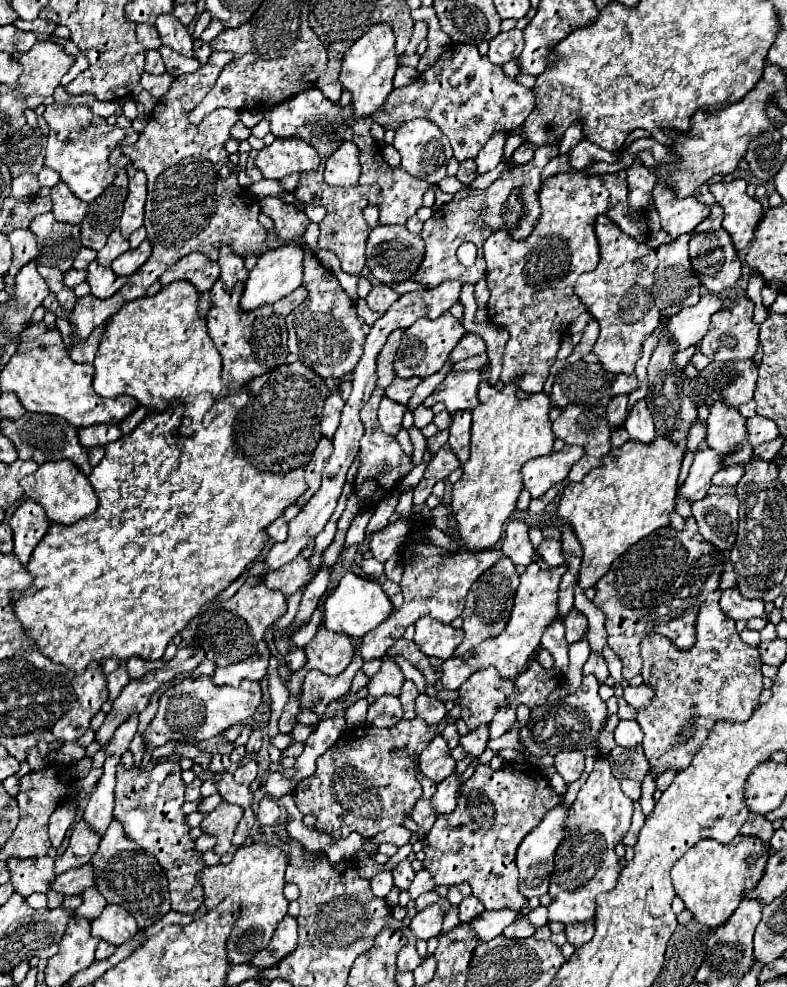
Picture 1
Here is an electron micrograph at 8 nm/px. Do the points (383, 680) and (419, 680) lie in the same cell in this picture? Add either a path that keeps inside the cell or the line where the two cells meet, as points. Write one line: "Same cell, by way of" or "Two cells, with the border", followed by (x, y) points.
Two cells, with the border (382, 661), (393, 660), (396, 662), (402, 669), (402, 672), (404, 672), (406, 680)

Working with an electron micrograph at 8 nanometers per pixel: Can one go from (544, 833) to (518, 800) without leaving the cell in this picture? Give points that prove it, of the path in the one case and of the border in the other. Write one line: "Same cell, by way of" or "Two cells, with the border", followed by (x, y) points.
Two cells, with the border (524, 839), (525, 836), (529, 835), (529, 832), (533, 831), (533, 828), (540, 824), (545, 814), (551, 810)

